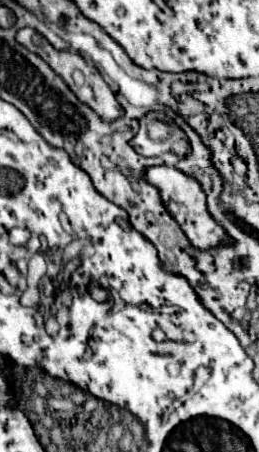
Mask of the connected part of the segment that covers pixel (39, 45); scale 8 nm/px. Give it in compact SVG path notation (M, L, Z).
M31 27L21 29L21 31L17 33L17 41L19 41L21 45L25 45L29 51L35 51L35 53L67 83L67 87L75 93L75 97L77 97L81 103L87 103L87 107L91 107L105 123L111 123L111 121L115 121L115 119L119 117L119 103L117 103L113 91L111 91L109 85L103 81L103 77L99 75L99 71L97 71L93 65L87 65L79 53L69 53L69 51L57 51L57 49L53 49L39 33L37 33L35 29L31 29Z

